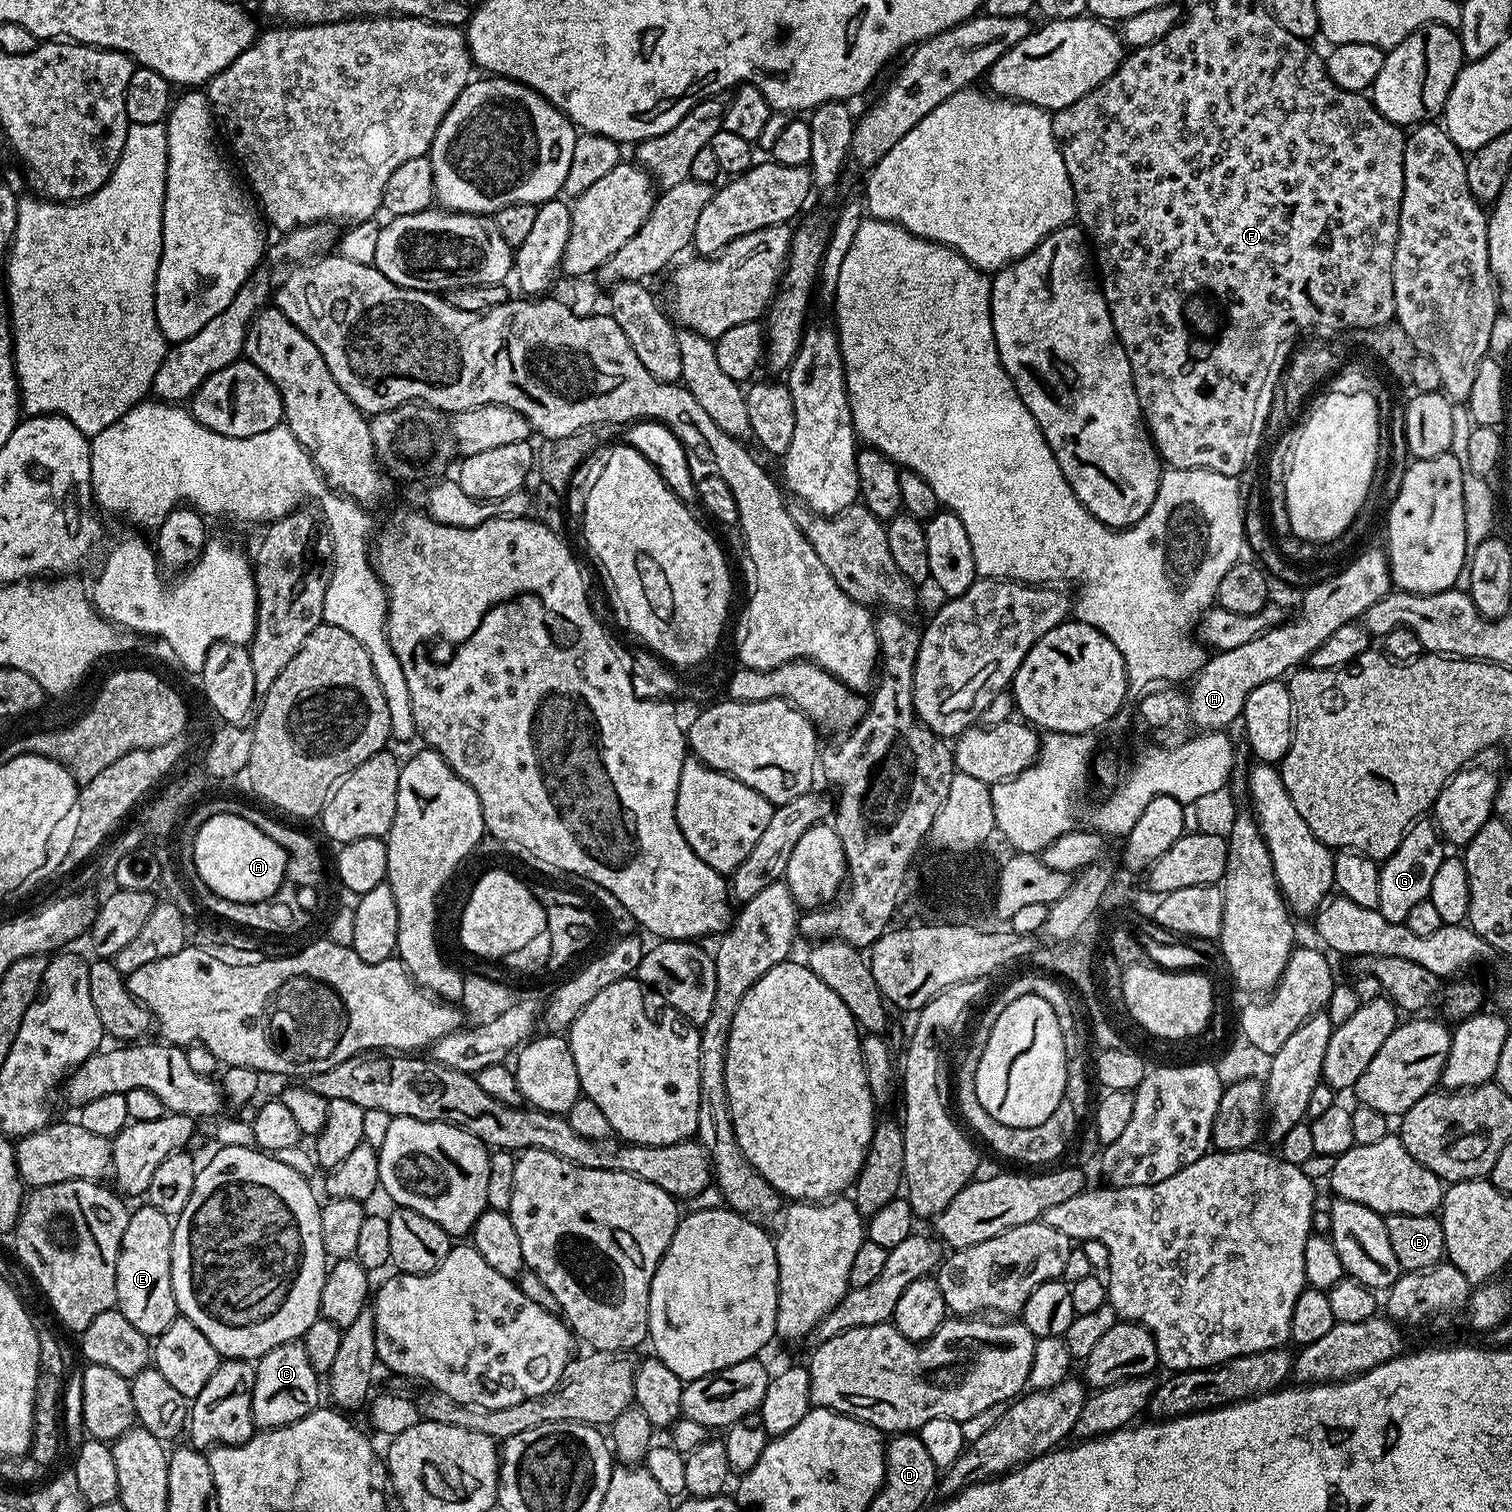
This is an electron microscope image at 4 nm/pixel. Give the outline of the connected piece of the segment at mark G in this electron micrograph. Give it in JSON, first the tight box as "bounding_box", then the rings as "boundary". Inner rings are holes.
{"bounding_box":[1378,818,1446,924],"boundary":[[[1421,818],[1405,832],[1398,850],[1390,854],[1380,864],[1380,881],[1378,882],[1378,910],[1382,918],[1395,924],[1403,924],[1406,914],[1418,902],[1428,899],[1430,885],[1434,883],[1434,874],[1446,858],[1445,841],[1436,830],[1431,819]]]}

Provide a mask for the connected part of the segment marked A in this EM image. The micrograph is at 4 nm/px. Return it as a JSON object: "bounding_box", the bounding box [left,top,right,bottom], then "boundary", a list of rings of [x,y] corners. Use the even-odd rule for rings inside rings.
{"bounding_box":[193,814,288,902],"boundary":[[[218,814],[202,822],[193,840],[193,862],[196,874],[214,894],[234,902],[269,900],[288,875],[288,856],[282,846],[234,814]]]}

